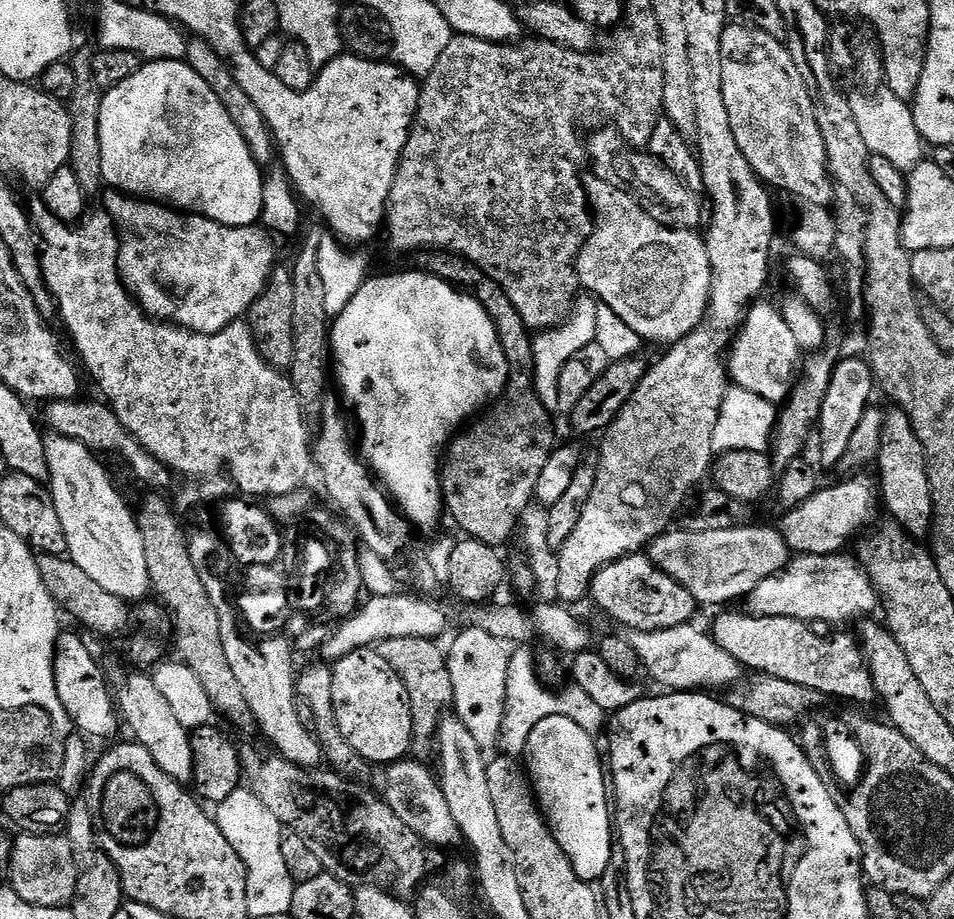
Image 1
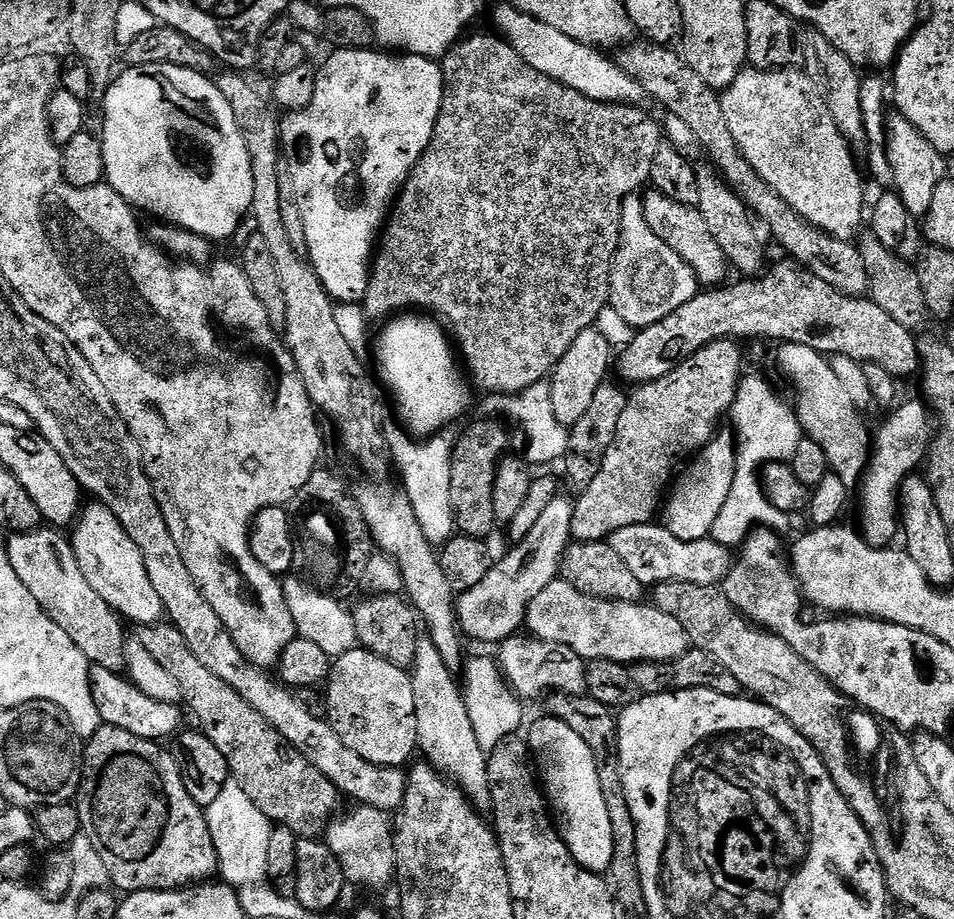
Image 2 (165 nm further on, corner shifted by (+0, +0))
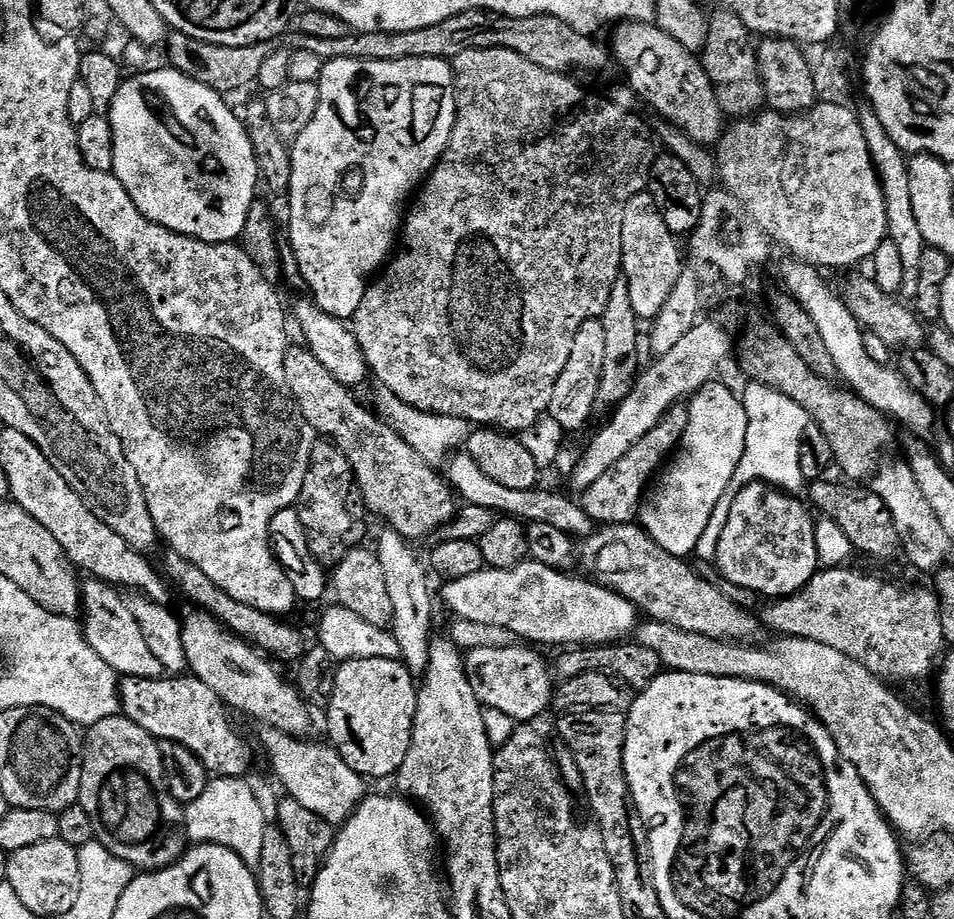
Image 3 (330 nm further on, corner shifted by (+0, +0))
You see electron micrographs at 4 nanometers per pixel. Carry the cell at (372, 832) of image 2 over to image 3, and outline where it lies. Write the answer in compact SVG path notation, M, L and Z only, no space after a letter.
M265 727L260 736L260 744L272 763L272 772L280 779L287 795L294 802L306 806L313 814L318 814L327 824L343 825L356 812L365 798L365 777L358 775L336 753L335 748L324 744L311 744L311 739L287 736L280 730Z

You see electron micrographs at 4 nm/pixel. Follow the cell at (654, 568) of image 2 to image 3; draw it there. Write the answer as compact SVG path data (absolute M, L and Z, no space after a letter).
M456 454L447 461L446 479L454 489L455 495L459 497L465 505L486 507L497 514L503 514L508 518L515 518L521 522L546 522L558 530L568 533L573 538L583 538L594 530L594 521L586 514L586 510L579 503L576 504L568 496L562 496L556 492L540 492L536 488L530 490L509 490L507 486L502 486L499 482L494 482L494 478L486 478L467 454Z

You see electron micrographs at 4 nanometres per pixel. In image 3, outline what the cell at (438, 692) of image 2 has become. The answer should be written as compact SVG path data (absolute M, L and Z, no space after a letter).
M384 530L384 533L377 538L376 544L374 543L376 557L382 562L382 575L386 578L386 591L390 593L390 603L394 606L394 618L390 630L394 634L394 638L398 638L400 660L413 674L423 674L428 669L428 655L434 639L434 631L432 632L432 592L428 589L429 573L426 571L425 565L424 568L420 565L420 560L412 548L415 547L409 541L402 539L397 532L391 530Z

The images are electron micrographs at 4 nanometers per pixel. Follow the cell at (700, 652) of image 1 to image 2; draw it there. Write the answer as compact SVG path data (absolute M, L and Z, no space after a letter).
M558 578L530 602L526 628L538 640L570 646L584 661L609 660L629 666L638 662L666 662L687 652L690 645L686 630L682 630L670 614L662 614L651 603L599 600L574 590L568 581Z

